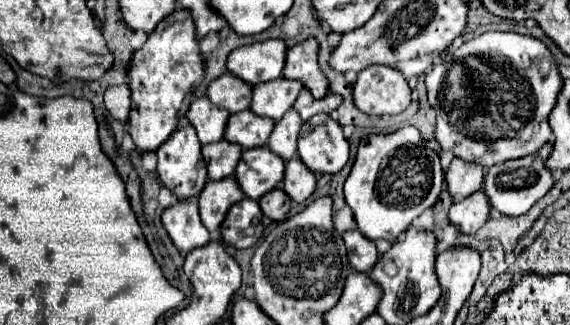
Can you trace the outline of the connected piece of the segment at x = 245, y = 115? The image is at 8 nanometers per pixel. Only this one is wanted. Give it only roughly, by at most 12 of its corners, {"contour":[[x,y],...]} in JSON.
{"contour":[[252,111],[230,115],[224,139],[242,149],[260,147],[276,121]]}

